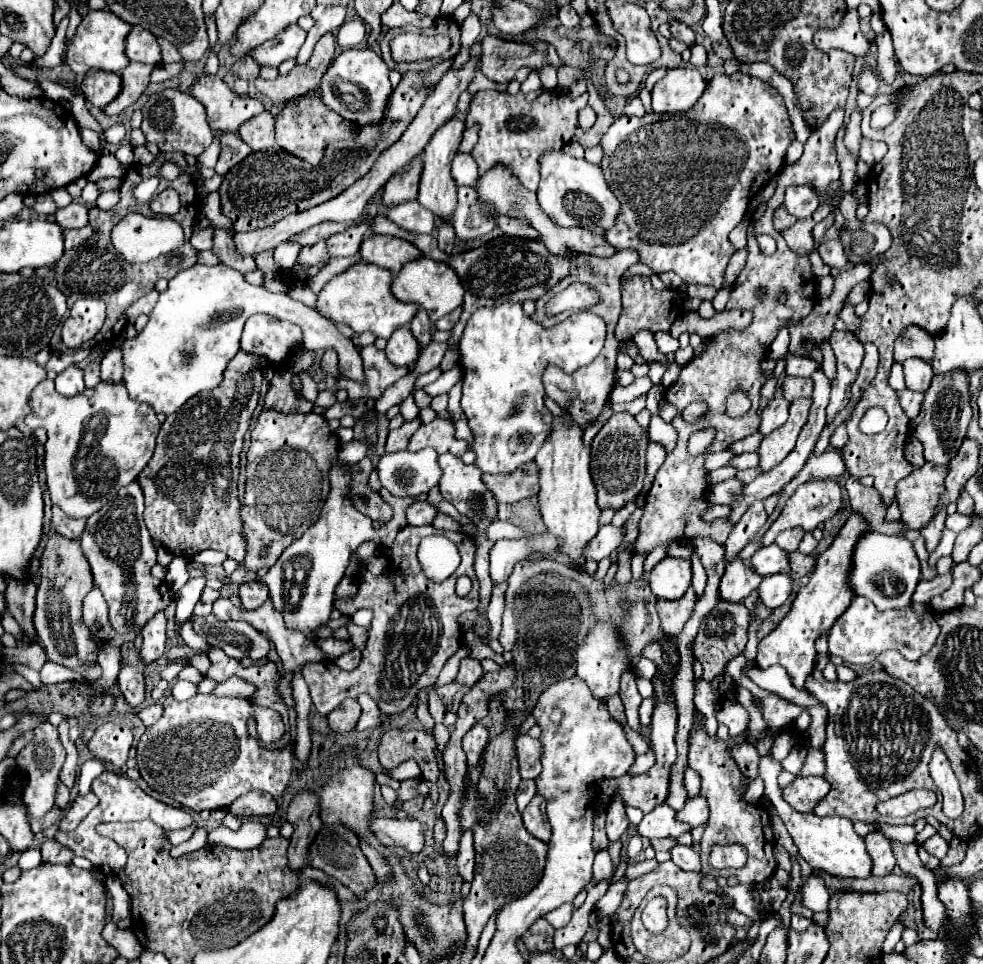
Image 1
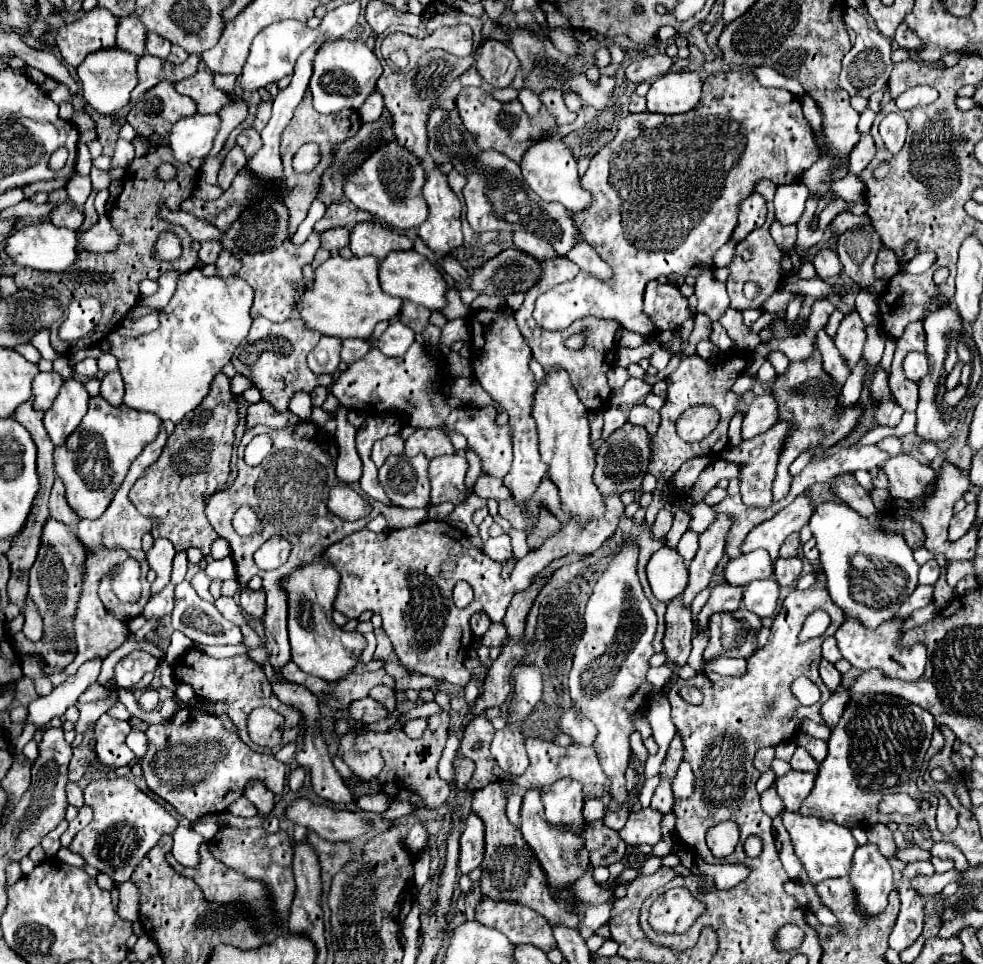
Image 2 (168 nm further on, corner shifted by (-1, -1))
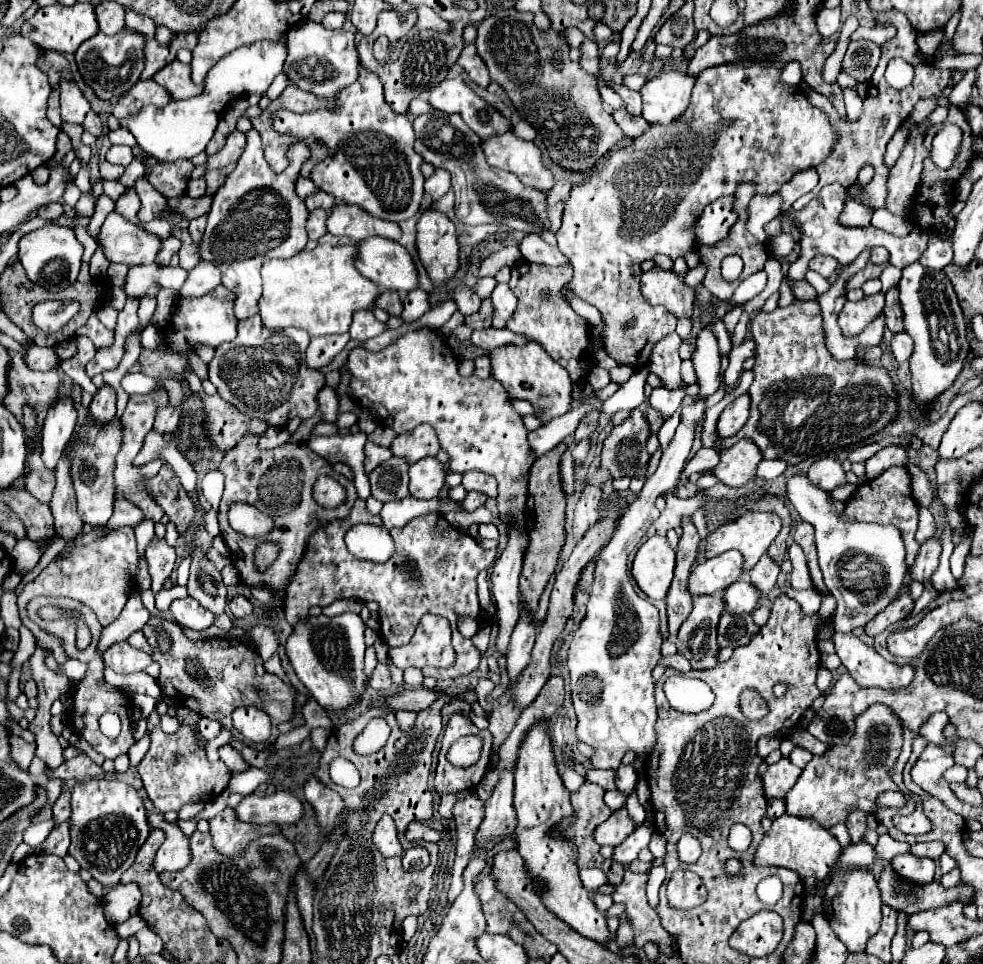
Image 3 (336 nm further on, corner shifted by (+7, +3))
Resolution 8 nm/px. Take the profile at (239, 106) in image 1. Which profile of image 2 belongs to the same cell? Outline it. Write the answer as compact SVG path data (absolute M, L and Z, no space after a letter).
M197 72L175 84L175 90L193 98L203 116L219 114L227 104L233 102L235 96L213 86L213 78L209 72Z

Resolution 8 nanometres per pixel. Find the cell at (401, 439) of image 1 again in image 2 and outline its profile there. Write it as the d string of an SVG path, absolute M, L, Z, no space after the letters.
M393 434L393 436L385 436L381 438L375 446L373 446L373 452L371 452L371 460L375 462L375 466L379 468L387 456L391 454L403 454L403 436L401 434Z

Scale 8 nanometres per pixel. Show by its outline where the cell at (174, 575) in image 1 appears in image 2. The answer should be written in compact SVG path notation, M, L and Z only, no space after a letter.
M187 580L175 588L175 608L171 622L175 630L181 630L195 644L243 644L239 626L225 620L213 604L201 600Z

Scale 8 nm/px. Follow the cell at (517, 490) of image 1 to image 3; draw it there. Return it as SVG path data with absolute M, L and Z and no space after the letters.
M475 470L465 472L463 474L463 486L467 492L475 490L475 492L483 492L491 498L497 496L497 480L489 474L483 474L483 472L475 472Z

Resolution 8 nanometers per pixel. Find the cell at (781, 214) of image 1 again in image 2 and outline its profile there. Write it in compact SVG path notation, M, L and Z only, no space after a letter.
M777 220L771 224L771 236L773 240L777 242L777 246L783 250L783 252L789 252L793 250L795 246L795 240L797 240L797 226L789 224L789 226L783 226L779 224Z

